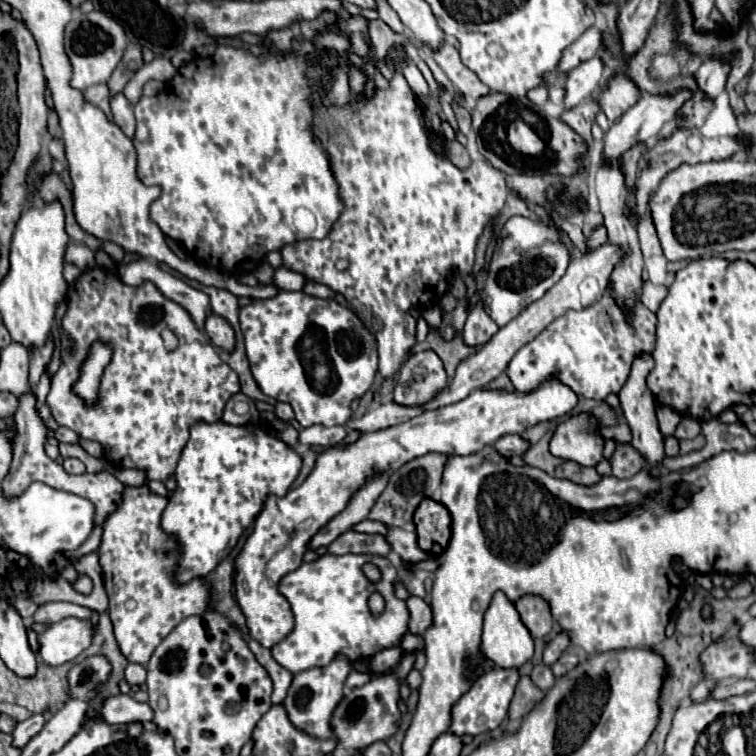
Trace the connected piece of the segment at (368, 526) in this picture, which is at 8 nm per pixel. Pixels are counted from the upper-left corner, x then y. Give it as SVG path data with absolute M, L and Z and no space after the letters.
M363 520L359 524L353 526L355 532L363 532L363 534L385 534L387 526L383 526L381 522L373 522L373 520Z

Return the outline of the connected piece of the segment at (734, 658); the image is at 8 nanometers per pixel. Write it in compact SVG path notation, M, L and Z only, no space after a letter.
M733 624L729 630L733 646L715 642L701 654L701 662L705 666L707 678L693 688L693 694L691 694L693 700L709 698L709 690L717 682L723 682L727 678L747 678L747 670L751 664L755 664L755 658L753 658L753 652L739 642L737 632L739 632L739 626Z

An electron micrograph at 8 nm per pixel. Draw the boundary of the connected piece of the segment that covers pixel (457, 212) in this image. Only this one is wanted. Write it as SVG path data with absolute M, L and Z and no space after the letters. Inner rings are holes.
M393 74L391 78L391 86L387 90L381 90L377 88L373 92L373 96L363 96L363 98L357 98L355 104L351 106L345 106L345 108L325 108L323 104L319 104L315 108L315 118L313 118L313 130L315 130L315 136L319 138L319 142L323 144L323 148L329 152L329 158L331 158L331 168L337 176L337 184L341 188L341 198L343 198L343 204L345 204L345 210L343 214L339 216L339 220L335 222L333 230L323 238L323 240L301 240L297 244L287 244L285 248L281 248L281 256L283 256L283 264L285 268L289 270L295 270L295 272L301 272L307 280L313 280L313 282L319 282L319 284L325 284L329 286L331 290L343 294L347 298L347 302L355 308L355 314L361 318L361 322L365 324L365 328L375 336L377 340L377 348L379 348L379 374L383 376L385 384L383 384L383 394L391 392L393 386L395 386L395 374L397 370L401 368L401 364L405 362L405 356L409 352L409 348L415 344L415 318L409 314L409 310L413 306L423 306L425 302L437 302L441 294L445 294L447 290L447 280L451 276L451 270L453 268L459 268L461 272L469 272L473 268L473 260L475 260L475 244L477 244L477 238L481 236L485 224L489 222L491 216L499 214L499 210L503 208L505 204L505 198L509 194L509 188L507 188L507 182L503 178L503 172L493 168L491 164L487 164L485 160L479 160L479 162L473 162L467 170L459 170L455 168L447 156L443 154L437 154L433 150L433 144L431 144L431 136L429 132L425 130L423 126L423 108L421 104L417 102L417 96L411 92L409 84L405 82L405 78L401 74ZM339 260L345 260L347 262L347 268L345 270L339 270L337 268L337 262Z

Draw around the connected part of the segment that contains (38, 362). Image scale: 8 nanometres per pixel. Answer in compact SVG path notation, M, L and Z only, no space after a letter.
M49 338L49 344L45 344L45 348L37 348L37 352L31 352L31 372L29 372L29 378L33 380L33 386L39 382L39 376L43 374L45 366L49 364L51 360L51 354L53 354L53 340Z

